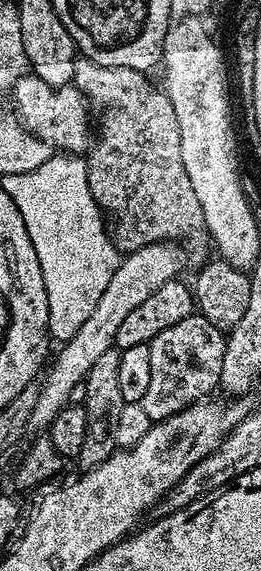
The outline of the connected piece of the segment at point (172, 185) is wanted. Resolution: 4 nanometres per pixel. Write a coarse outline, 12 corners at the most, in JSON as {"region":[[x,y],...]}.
{"region":[[78,56],[85,157],[122,254],[207,241],[179,119],[139,69]]}

